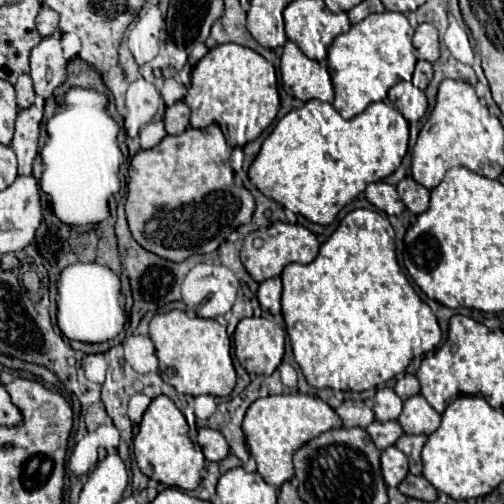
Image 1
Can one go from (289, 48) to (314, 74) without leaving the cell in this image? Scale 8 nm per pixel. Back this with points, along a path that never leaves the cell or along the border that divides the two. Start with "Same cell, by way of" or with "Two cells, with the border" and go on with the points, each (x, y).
Same cell, by way of (298, 68), (310, 81)

